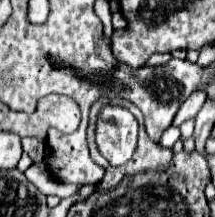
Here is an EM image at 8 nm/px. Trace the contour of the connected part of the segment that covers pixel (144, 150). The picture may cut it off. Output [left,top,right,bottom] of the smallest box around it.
[97,106,171,190]

